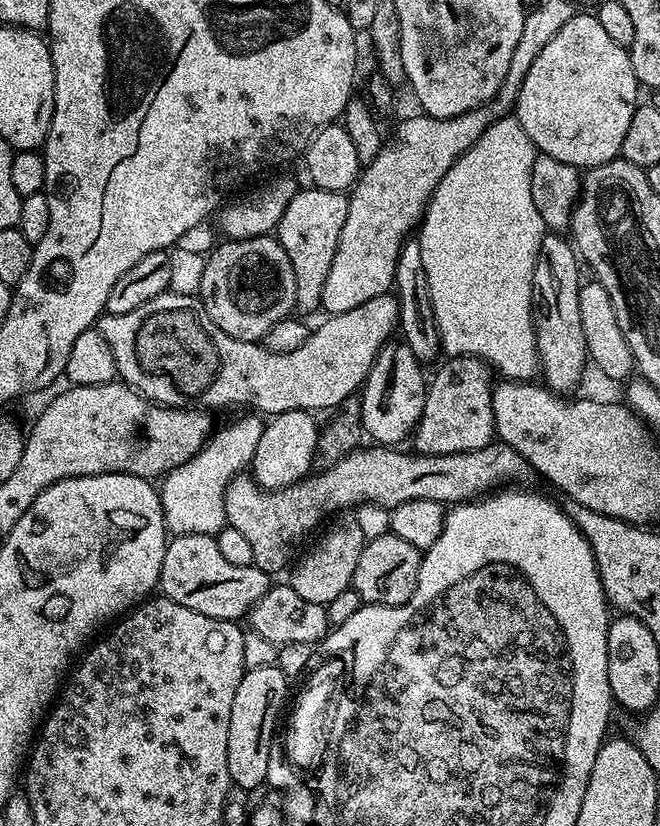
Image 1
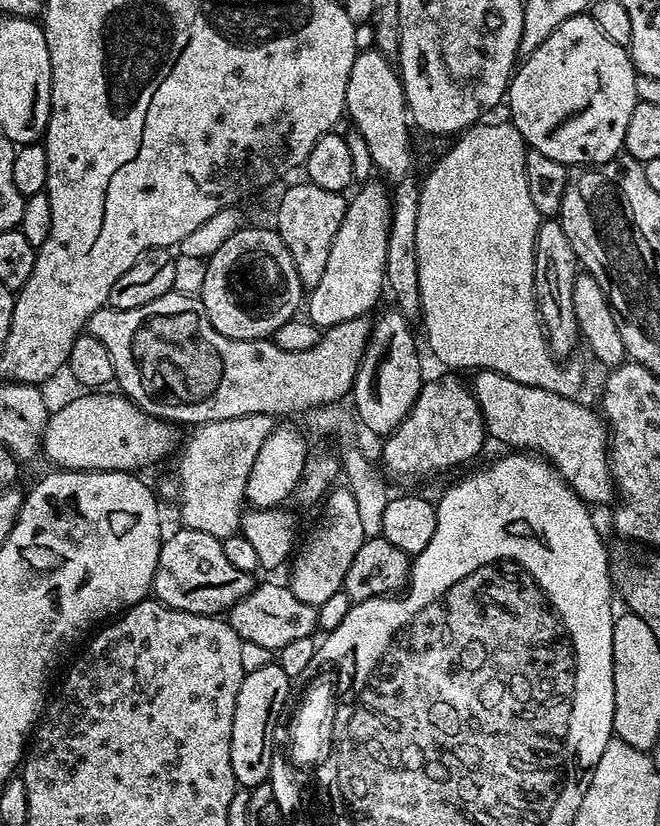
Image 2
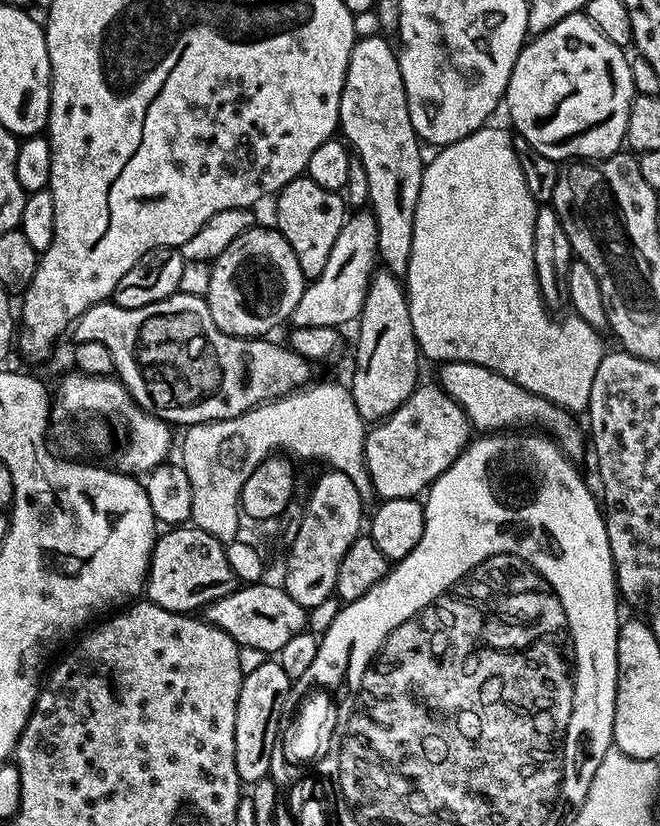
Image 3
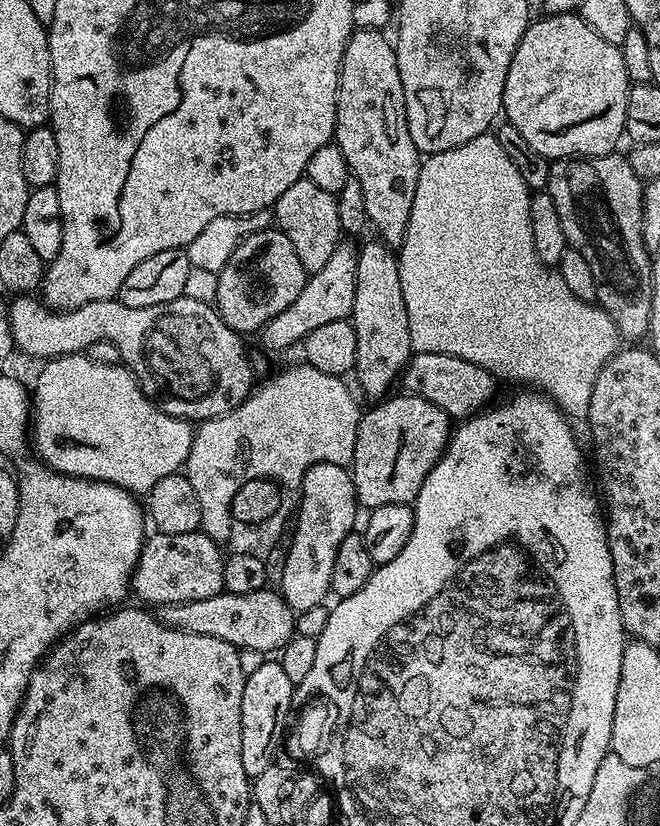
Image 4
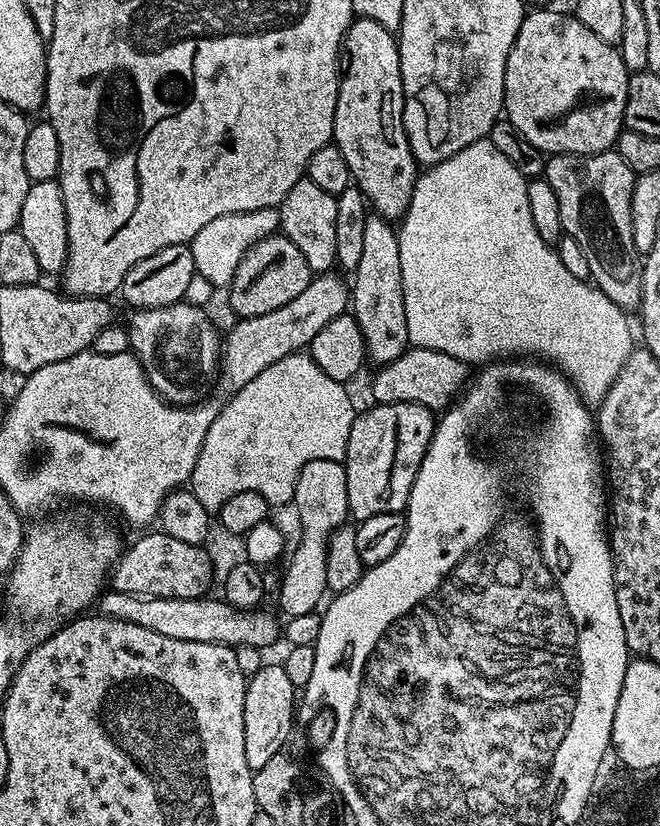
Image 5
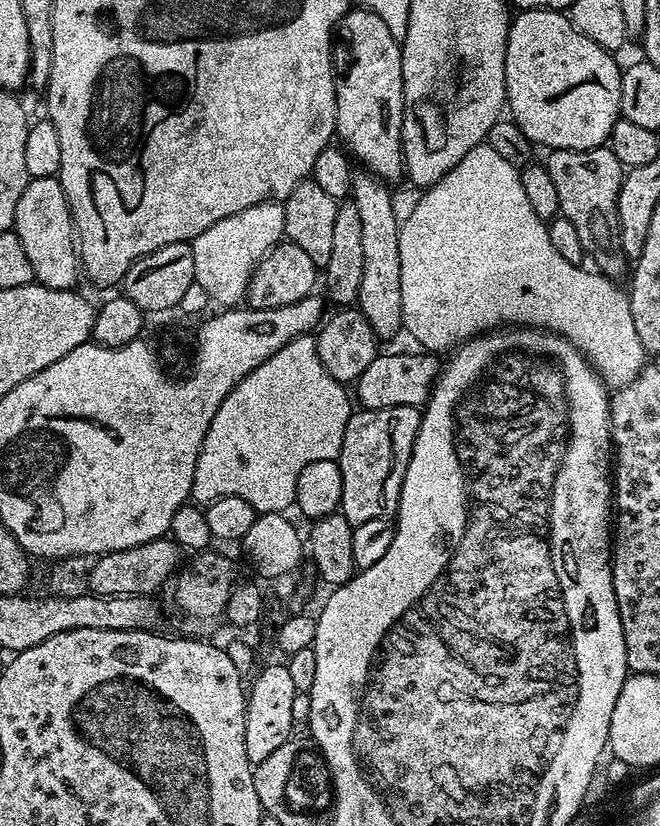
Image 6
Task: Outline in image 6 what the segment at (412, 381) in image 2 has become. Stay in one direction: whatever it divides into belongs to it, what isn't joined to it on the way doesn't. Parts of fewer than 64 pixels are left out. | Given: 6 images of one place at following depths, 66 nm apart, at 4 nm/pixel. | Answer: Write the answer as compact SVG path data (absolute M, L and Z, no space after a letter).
M360 170L352 178L351 199L358 206L362 221L362 286L358 286L356 304L370 322L374 334L381 341L388 340L402 328L402 262L398 254L401 221L396 220L389 185L367 170Z

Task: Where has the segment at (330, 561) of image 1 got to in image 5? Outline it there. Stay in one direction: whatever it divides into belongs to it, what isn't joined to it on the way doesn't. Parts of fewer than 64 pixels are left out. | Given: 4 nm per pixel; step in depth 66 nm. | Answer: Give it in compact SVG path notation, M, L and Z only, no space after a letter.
M314 459L299 471L298 482L295 483L294 503L300 513L300 523L302 523L302 536L295 546L292 554L289 553L288 564L283 567L280 598L278 600L279 611L283 611L285 617L298 617L315 611L322 598L327 593L326 582L326 546L329 535L338 526L347 521L349 510L349 498L347 497L346 472L343 463L332 459Z

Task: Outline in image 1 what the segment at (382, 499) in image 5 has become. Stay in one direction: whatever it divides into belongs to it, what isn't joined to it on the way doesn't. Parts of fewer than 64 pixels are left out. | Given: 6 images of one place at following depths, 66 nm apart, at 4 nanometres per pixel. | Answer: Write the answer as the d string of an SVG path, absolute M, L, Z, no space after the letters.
M454 356L443 361L445 364L436 372L436 377L429 379L424 393L424 409L422 418L416 423L414 441L415 451L421 456L445 456L484 448L493 443L496 436L494 426L494 406L492 405L492 389L494 372L489 365L477 356Z

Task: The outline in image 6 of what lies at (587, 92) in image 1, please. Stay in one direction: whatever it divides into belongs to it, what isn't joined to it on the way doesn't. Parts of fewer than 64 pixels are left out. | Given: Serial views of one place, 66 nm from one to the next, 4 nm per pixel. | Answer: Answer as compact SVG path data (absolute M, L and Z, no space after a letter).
M526 8L517 11L511 17L508 26L508 41L506 42L506 108L511 119L516 121L516 125L526 134L526 138L532 141L533 145L544 147L544 150L555 150L565 148L566 150L578 150L585 152L591 148L598 148L608 143L608 135L614 130L617 120L621 119L620 99L622 98L622 68L616 65L617 57L611 52L607 52L598 42L586 38L572 25L571 19L563 11L551 8Z

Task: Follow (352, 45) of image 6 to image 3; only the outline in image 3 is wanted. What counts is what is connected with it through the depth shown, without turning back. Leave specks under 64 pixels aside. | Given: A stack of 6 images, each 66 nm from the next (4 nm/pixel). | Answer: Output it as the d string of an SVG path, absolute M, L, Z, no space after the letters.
M380 34L361 36L352 47L350 62L346 66L346 82L342 86L339 131L355 159L362 162L362 167L366 169L366 179L370 182L368 204L376 219L376 254L379 263L390 274L404 278L408 275L410 249L414 246L414 210L418 206L418 190L422 190L426 156L420 153L422 141L410 122L397 49L393 45L391 48L383 38Z

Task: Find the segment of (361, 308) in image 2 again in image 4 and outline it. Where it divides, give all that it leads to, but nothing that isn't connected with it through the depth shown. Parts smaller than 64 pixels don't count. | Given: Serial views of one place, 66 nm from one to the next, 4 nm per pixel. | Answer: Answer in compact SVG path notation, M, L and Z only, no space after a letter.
M342 242L330 254L330 262L322 266L322 270L311 273L305 279L302 294L282 310L262 329L264 344L268 348L288 348L291 344L299 345L310 334L310 330L318 330L318 326L326 326L326 322L347 320L352 315L354 306L354 290L356 289L356 254L348 242Z

